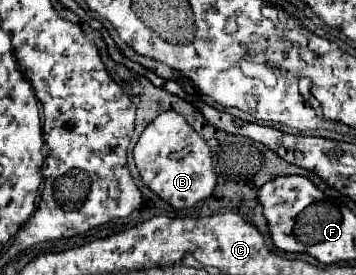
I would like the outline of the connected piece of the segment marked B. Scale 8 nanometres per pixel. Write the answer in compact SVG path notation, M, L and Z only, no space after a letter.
M176 110L158 114L152 124L144 128L134 146L134 162L144 184L174 208L196 206L200 200L210 198L216 188L210 146L184 122L182 114L176 114Z

